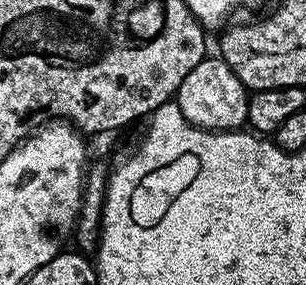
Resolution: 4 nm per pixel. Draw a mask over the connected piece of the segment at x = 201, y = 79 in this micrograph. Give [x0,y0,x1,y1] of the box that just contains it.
[175,56,250,131]

